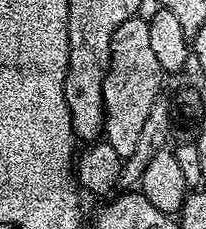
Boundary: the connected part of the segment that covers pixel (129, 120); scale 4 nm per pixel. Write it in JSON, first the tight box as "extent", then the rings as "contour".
{"extent":[104,16,164,158],"contour":[[[133,16],[117,28],[116,34],[112,34],[110,61],[108,70],[104,74],[104,110],[106,111],[104,140],[123,158],[131,156],[136,151],[144,122],[152,111],[152,102],[156,102],[156,98],[163,91],[164,73],[150,45],[149,25],[148,20]]]}

